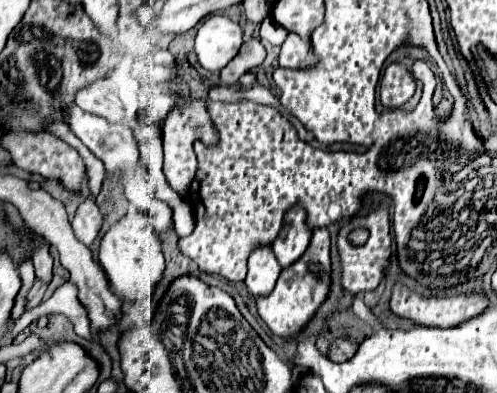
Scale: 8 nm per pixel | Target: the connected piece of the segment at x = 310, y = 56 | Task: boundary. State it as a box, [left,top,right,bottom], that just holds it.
[278,33,316,69]

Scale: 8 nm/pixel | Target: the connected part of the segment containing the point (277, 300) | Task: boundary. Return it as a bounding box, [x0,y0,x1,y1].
[256,229,330,337]

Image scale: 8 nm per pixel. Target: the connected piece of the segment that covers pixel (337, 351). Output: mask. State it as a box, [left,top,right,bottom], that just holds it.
[328,337,358,363]

